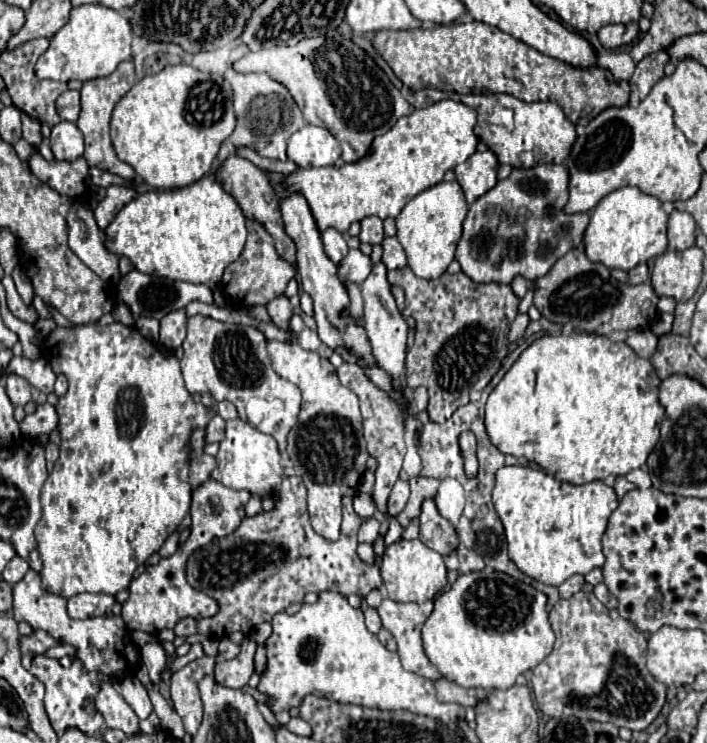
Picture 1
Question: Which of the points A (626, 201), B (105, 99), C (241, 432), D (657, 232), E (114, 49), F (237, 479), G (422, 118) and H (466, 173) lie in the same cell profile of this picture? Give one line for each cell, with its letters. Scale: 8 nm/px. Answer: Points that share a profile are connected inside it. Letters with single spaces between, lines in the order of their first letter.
A D
B
C F
E
G
H

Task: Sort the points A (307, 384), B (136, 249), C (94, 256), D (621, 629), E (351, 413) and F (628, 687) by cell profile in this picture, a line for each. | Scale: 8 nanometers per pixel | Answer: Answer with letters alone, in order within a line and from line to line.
A E
B
C
D F

